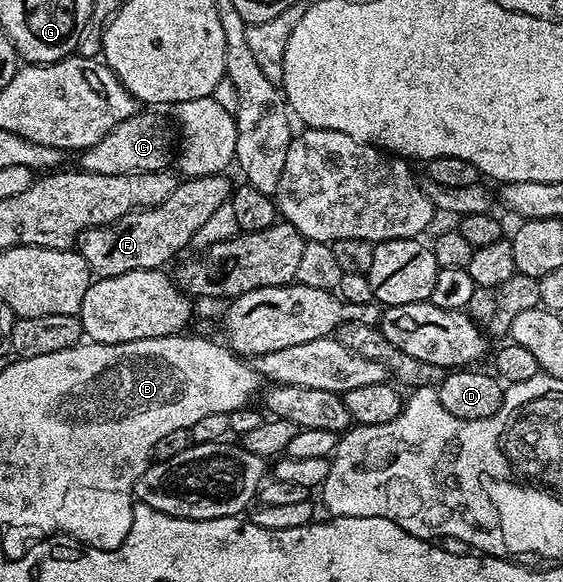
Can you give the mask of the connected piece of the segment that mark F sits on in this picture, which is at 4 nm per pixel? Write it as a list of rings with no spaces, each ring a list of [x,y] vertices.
[[[227,176],[190,177],[162,203],[152,209],[135,209],[109,225],[87,229],[80,237],[78,251],[97,278],[122,275],[126,271],[164,269],[175,253],[188,249],[202,223],[223,204],[230,201],[234,188]]]

